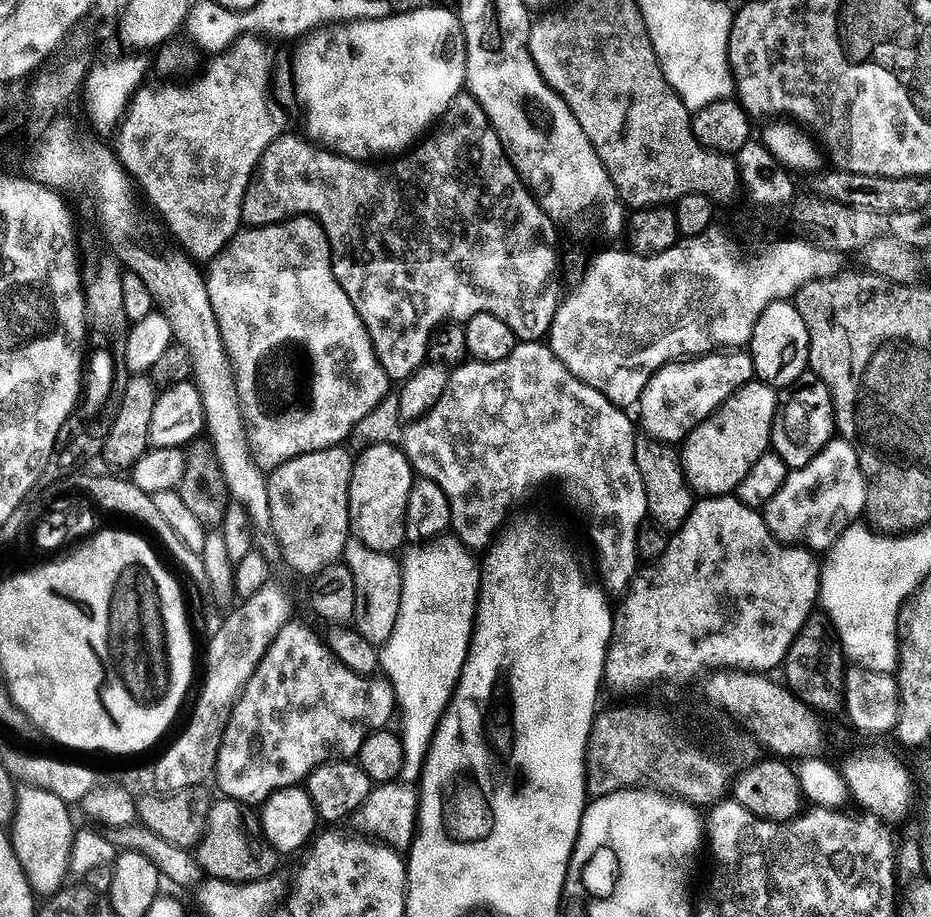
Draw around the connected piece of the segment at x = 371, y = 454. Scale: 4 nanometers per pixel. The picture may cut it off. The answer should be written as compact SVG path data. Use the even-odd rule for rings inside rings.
M395 443L373 444L365 447L359 455L352 466L348 491L348 527L351 535L370 546L370 550L399 553L408 540L407 503L414 481L413 466L403 447Z

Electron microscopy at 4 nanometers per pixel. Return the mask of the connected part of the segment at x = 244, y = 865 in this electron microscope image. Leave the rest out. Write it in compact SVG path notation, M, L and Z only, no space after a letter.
M220 798L209 810L208 828L194 855L200 867L214 880L228 880L231 884L253 884L259 880L270 880L277 875L276 867L282 860L264 836L264 825L255 811L246 811L245 805L236 800Z

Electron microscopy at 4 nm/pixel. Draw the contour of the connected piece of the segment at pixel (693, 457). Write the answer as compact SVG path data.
M744 384L709 420L704 420L683 441L682 469L689 488L700 498L728 496L769 451L772 422L778 407L777 389L768 384Z

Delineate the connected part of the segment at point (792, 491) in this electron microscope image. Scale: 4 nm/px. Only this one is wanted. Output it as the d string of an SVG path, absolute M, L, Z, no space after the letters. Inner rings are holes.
M852 444L846 448L825 448L814 462L795 469L763 509L762 515L772 535L785 546L799 546L813 554L824 554L831 549L840 534L857 523L868 507L868 483L860 469L860 457Z

